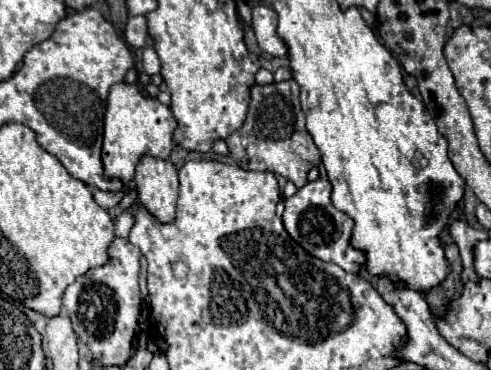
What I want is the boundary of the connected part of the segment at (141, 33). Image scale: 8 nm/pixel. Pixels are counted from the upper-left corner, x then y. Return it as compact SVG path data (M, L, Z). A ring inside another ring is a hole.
M129 16L125 26L125 40L137 50L145 46L147 38L147 20L143 16Z

